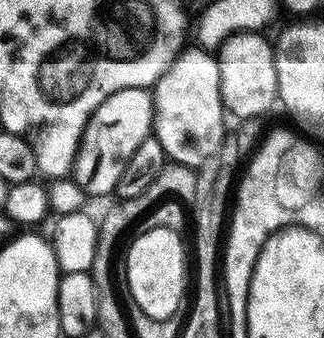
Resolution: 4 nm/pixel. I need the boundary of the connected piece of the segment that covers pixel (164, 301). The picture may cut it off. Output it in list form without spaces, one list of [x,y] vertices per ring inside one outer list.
[[[148,229],[138,233],[126,251],[124,274],[130,287],[134,287],[134,295],[138,295],[138,303],[142,303],[150,315],[171,315],[180,311],[182,298],[186,295],[186,251],[188,255],[188,247],[182,244],[182,237],[172,229]]]

